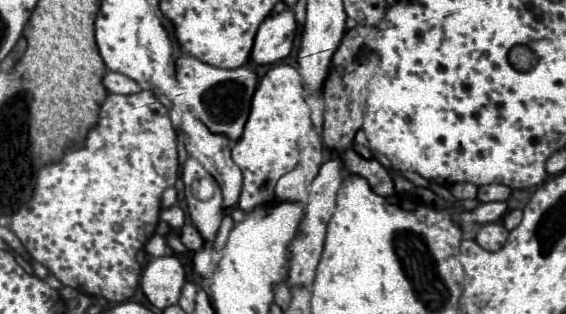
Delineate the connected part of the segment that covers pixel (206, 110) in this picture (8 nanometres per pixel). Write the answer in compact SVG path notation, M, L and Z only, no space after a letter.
M194 56L176 58L176 82L182 88L184 102L192 106L196 118L200 118L212 132L228 134L232 142L236 142L244 130L244 122L250 114L252 94L256 90L256 74L250 66L240 66L234 70L222 70L210 64L200 62Z

